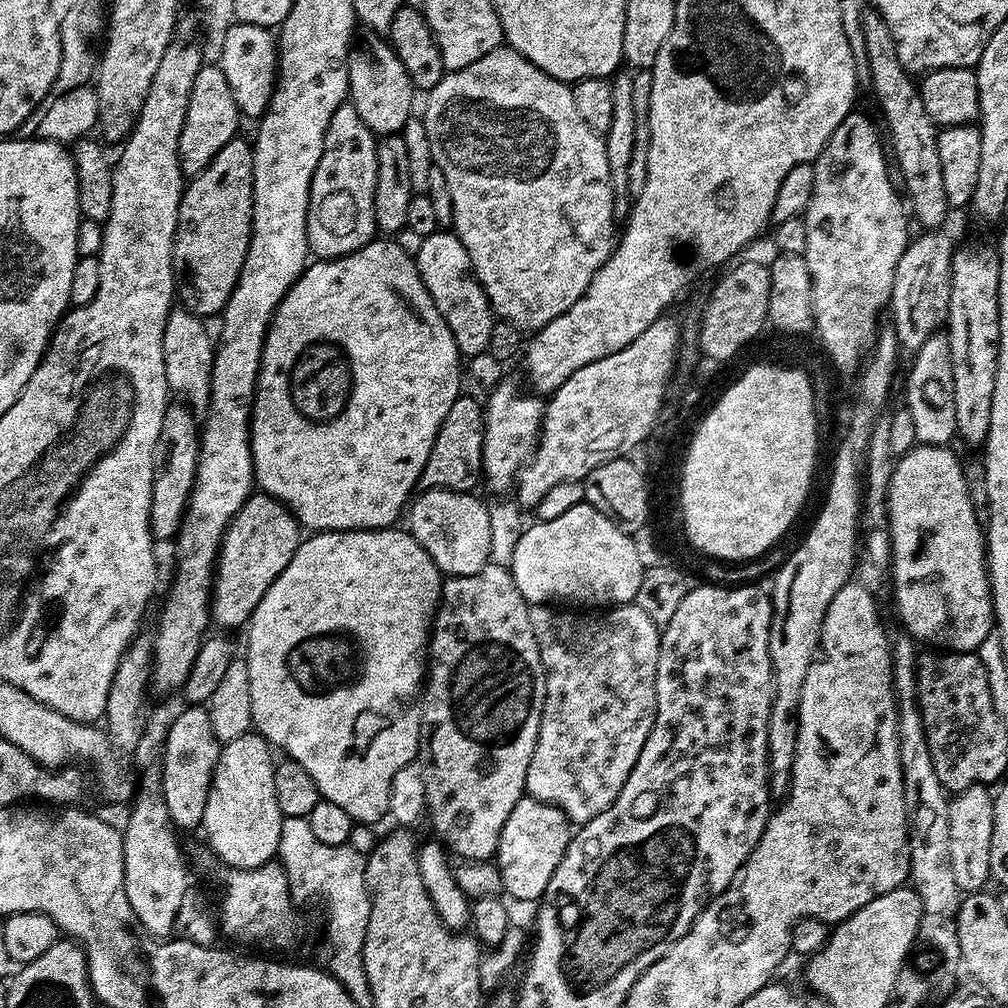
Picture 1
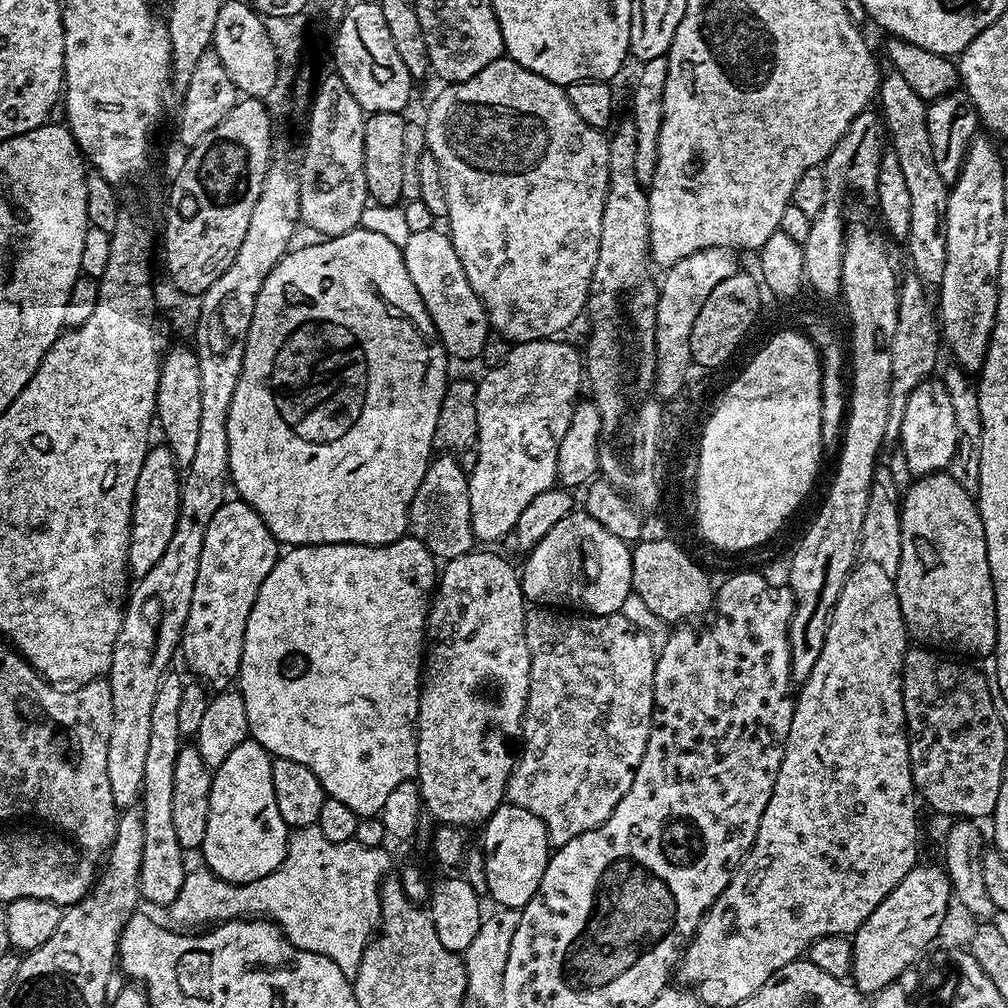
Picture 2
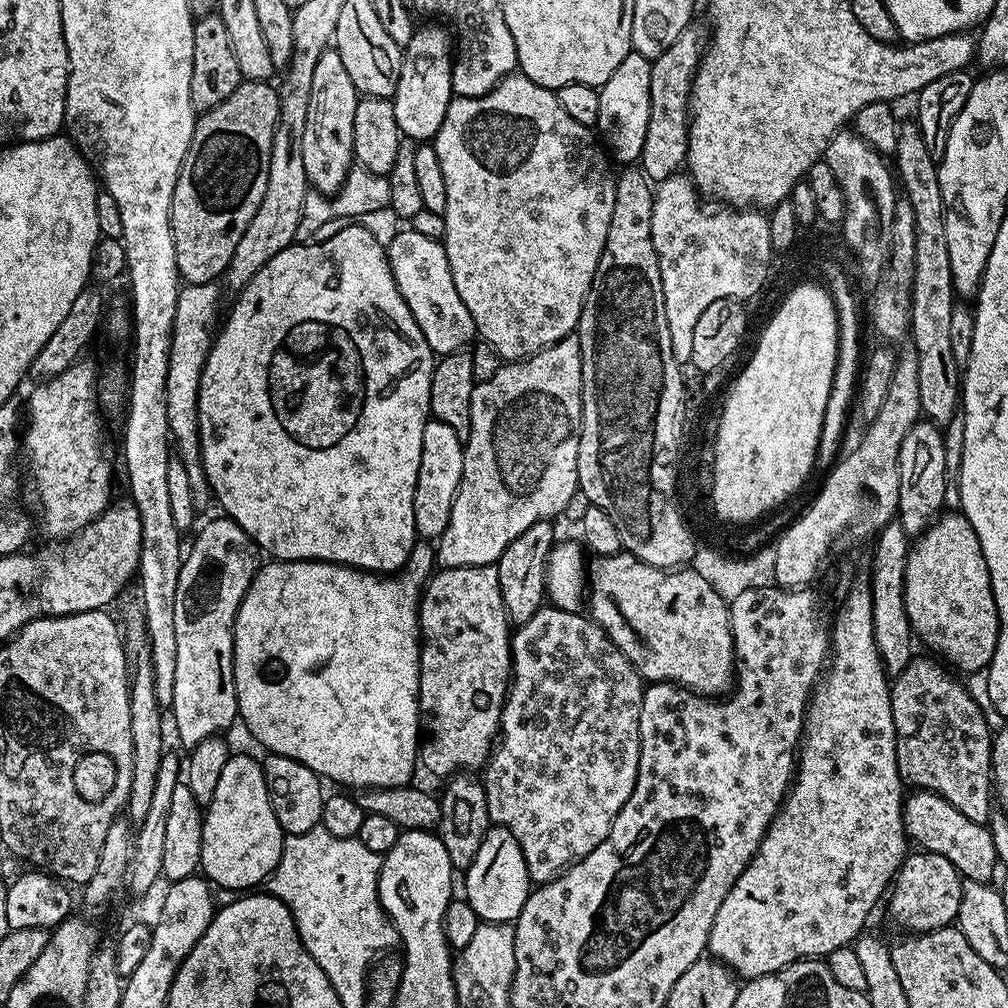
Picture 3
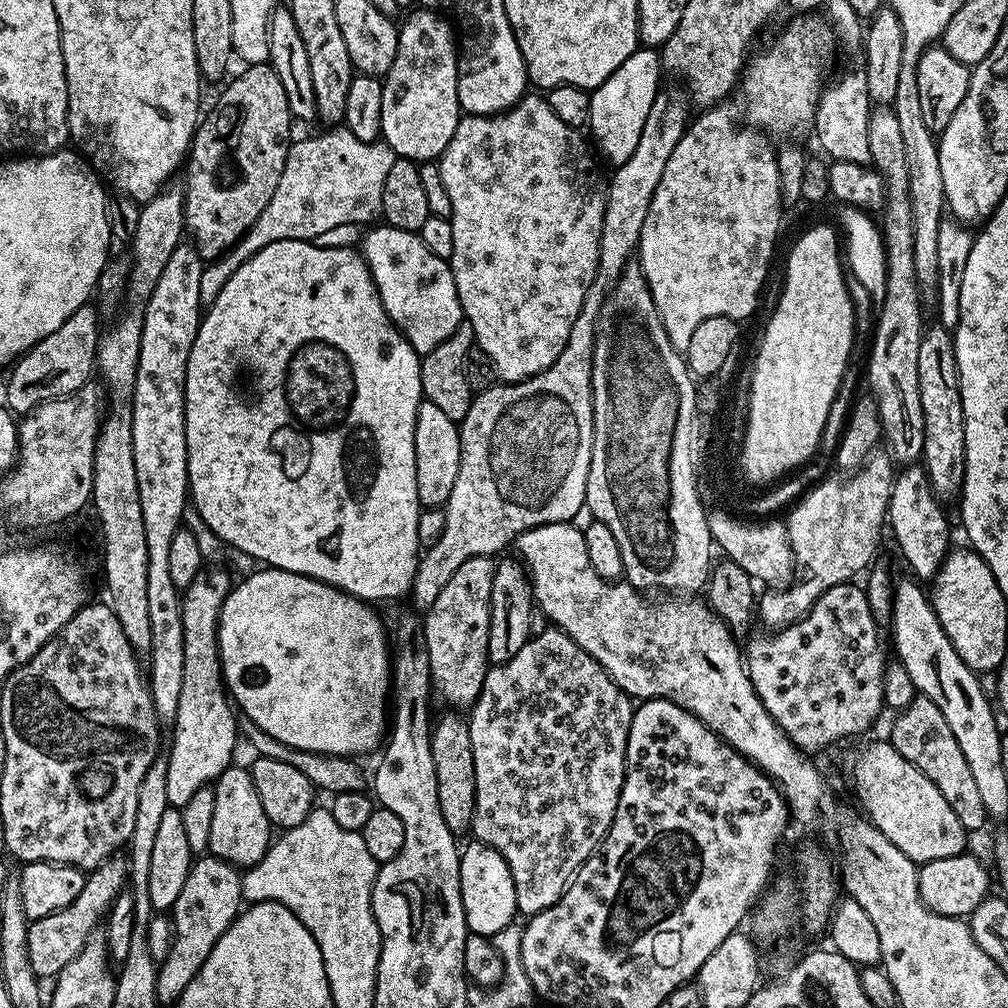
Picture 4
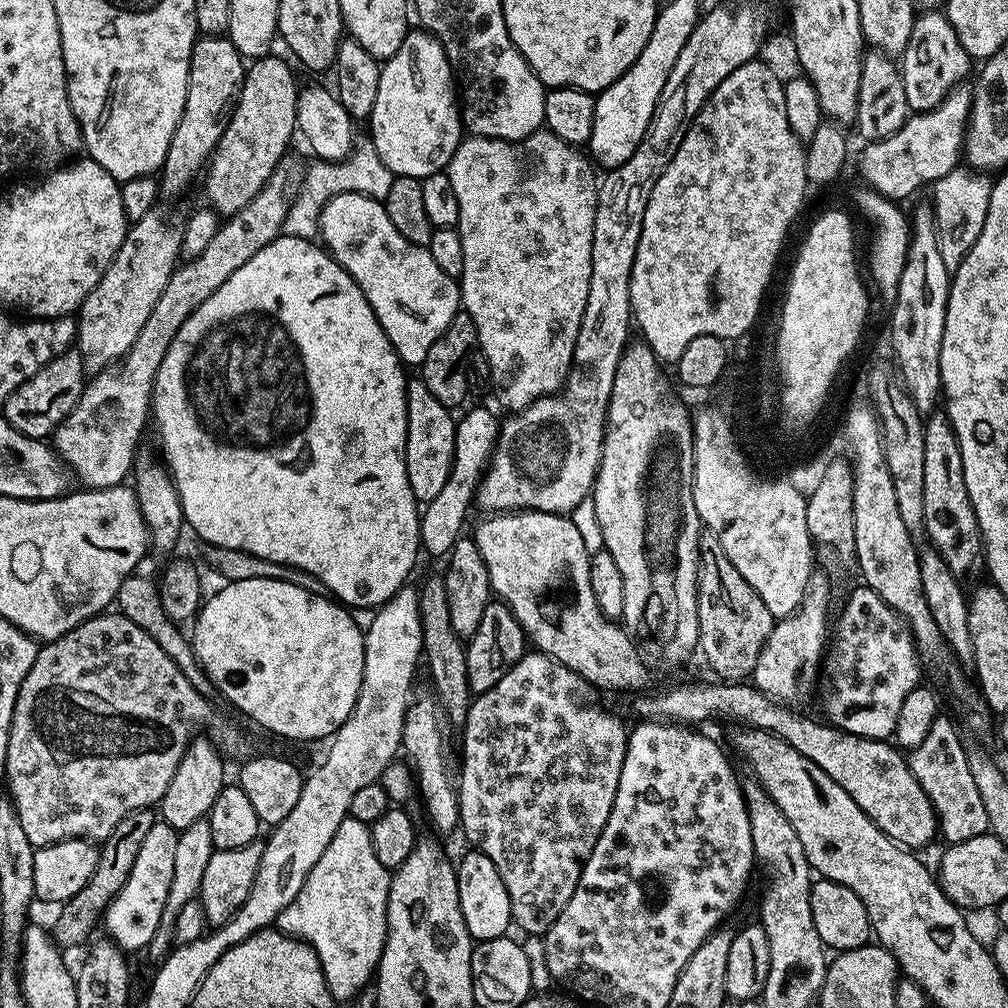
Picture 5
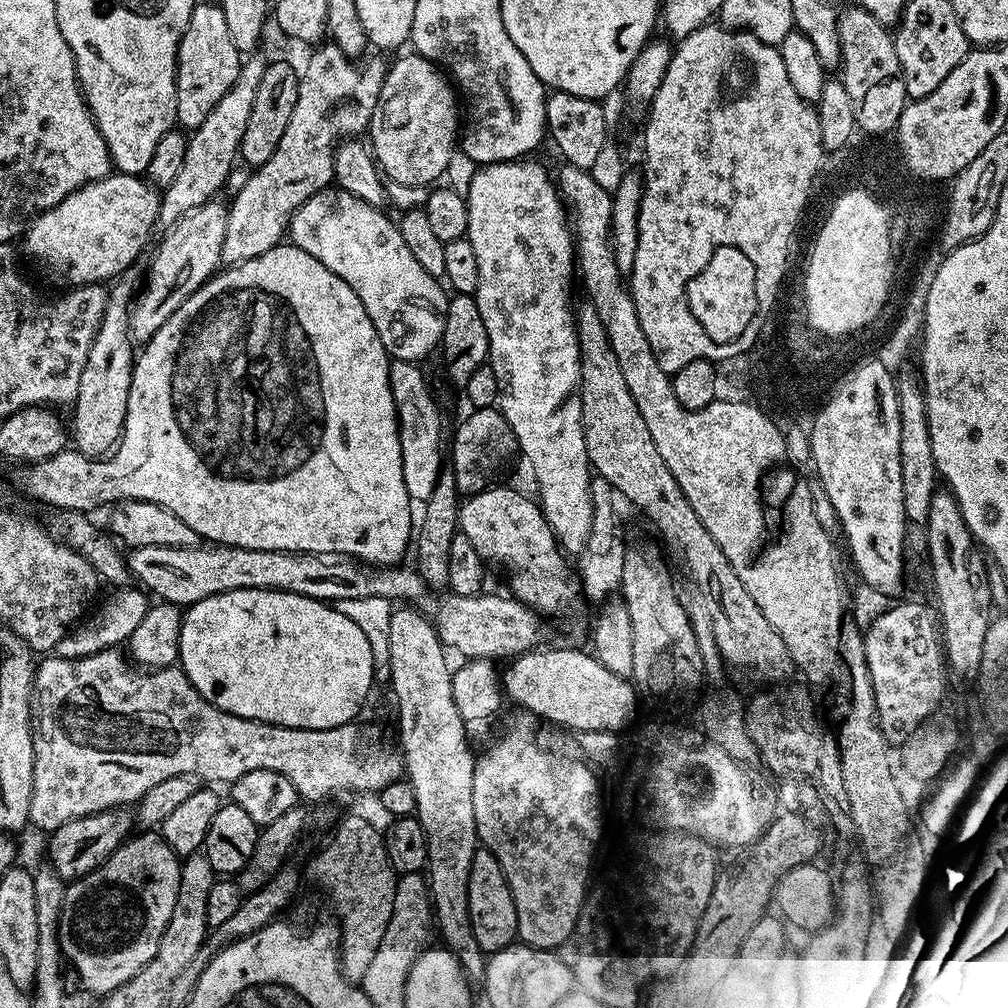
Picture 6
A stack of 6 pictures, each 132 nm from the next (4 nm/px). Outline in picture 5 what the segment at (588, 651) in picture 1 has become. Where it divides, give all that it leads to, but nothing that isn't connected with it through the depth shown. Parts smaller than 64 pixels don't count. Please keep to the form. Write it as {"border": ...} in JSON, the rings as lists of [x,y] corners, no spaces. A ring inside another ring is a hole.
{"border":[[[539,650],[525,651],[524,656],[510,671],[502,674],[502,679],[490,690],[479,693],[468,705],[468,717],[464,720],[464,761],[458,764],[458,795],[460,798],[460,823],[464,828],[464,836],[469,840],[475,851],[486,854],[490,862],[498,870],[506,890],[510,894],[510,910],[512,911],[512,924],[520,927],[524,934],[543,934],[548,927],[566,910],[566,902],[574,894],[584,869],[584,863],[590,858],[602,830],[606,826],[606,818],[610,818],[610,810],[614,806],[614,794],[618,790],[618,778],[622,774],[622,762],[628,749],[629,729],[612,712],[592,704],[594,689],[588,681],[584,680],[562,662],[550,658]]]}

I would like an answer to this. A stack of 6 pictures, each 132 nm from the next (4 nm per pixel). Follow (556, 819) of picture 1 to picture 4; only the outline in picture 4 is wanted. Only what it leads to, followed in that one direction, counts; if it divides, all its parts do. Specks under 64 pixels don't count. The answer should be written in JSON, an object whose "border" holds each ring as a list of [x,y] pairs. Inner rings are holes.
{"border":[[[472,842],[468,849],[461,851],[460,889],[469,933],[490,938],[517,919],[514,878],[510,878],[510,866],[506,866],[506,858],[498,850]]]}

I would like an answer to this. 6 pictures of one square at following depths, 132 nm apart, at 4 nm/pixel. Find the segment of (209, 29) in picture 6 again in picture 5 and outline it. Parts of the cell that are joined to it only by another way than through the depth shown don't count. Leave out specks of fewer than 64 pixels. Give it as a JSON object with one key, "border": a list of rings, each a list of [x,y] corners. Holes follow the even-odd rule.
{"border":[[[201,35],[192,47],[190,54],[190,74],[188,75],[188,89],[186,90],[186,106],[182,110],[182,118],[178,118],[178,126],[174,135],[170,137],[170,150],[166,150],[164,165],[158,173],[160,185],[160,196],[180,196],[196,180],[196,175],[203,173],[206,163],[216,151],[222,134],[232,121],[232,111],[236,109],[236,100],[240,97],[240,91],[244,85],[244,74],[246,71],[245,57],[232,45],[227,35],[210,36]]]}

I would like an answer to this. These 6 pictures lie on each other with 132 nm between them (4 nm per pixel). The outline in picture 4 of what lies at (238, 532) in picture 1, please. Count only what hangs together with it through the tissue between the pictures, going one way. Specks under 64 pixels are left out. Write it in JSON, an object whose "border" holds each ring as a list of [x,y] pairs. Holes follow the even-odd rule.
{"border":[[[205,567],[190,582],[190,586],[183,589],[181,606],[182,642],[185,646],[185,674],[182,679],[182,690],[178,697],[177,716],[172,732],[172,749],[166,752],[168,769],[166,770],[166,798],[169,805],[182,809],[198,790],[209,787],[233,763],[232,755],[236,752],[238,741],[238,716],[234,711],[233,701],[226,691],[224,677],[220,670],[220,647],[218,646],[218,626],[220,625],[220,611],[224,600],[234,587],[231,580],[220,568]]]}

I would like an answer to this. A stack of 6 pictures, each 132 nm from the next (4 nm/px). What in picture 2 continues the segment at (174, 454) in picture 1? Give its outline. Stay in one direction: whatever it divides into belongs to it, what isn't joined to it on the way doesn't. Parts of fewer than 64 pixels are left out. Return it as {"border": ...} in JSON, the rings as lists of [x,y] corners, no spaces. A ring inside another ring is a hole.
{"border":[[[163,446],[149,447],[146,458],[142,462],[142,470],[138,470],[138,482],[134,486],[134,498],[132,499],[132,525],[130,526],[130,536],[128,542],[128,571],[133,577],[139,578],[150,571],[158,562],[158,558],[162,558],[162,553],[166,551],[166,545],[170,542],[170,537],[174,534],[174,522],[178,520],[178,510],[180,509],[180,482],[182,479],[181,469],[177,468],[174,458],[170,454],[170,450]]]}

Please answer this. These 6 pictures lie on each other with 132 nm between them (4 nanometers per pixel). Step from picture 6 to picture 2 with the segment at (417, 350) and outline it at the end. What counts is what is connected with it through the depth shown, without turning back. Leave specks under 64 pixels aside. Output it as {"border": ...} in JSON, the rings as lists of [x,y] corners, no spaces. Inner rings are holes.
{"border":[[[433,227],[430,230],[408,232],[406,238],[408,241],[403,241],[402,251],[406,270],[410,270],[410,282],[414,282],[414,286],[434,322],[440,341],[444,343],[444,351],[453,361],[472,359],[475,361],[482,354],[482,346],[486,346],[490,325],[478,294],[474,294],[474,286],[470,286],[470,278],[466,278],[466,270],[462,270],[462,262],[458,262],[458,250],[454,250],[452,237],[448,235],[447,231],[440,230],[439,232]]]}

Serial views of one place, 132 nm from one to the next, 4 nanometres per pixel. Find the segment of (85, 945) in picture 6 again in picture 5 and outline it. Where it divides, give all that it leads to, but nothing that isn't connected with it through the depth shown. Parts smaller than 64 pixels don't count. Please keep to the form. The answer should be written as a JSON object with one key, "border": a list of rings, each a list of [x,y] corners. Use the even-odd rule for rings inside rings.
{"border":[[[158,822],[150,826],[150,834],[142,841],[142,850],[134,861],[134,870],[126,878],[126,886],[110,902],[104,912],[102,928],[105,928],[107,939],[111,940],[125,953],[132,954],[147,949],[160,925],[162,910],[166,906],[166,894],[170,894],[170,878],[174,878],[174,853],[178,847],[177,829]]]}

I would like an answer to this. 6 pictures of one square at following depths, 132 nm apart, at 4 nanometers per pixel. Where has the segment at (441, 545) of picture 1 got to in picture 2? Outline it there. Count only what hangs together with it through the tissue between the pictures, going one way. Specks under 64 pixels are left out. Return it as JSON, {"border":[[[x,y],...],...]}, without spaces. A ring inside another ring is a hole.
{"border":[[[452,454],[433,455],[426,474],[422,474],[422,482],[418,482],[418,490],[408,511],[408,532],[427,546],[429,553],[440,562],[458,558],[474,548],[468,497],[469,473],[456,459]]]}

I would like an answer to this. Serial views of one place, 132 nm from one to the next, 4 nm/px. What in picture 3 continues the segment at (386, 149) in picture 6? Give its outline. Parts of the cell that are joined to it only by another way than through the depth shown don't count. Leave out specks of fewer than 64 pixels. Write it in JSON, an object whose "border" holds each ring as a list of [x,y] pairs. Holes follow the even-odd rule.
{"border":[[[438,24],[433,25],[417,27],[412,33],[410,42],[404,46],[403,65],[400,67],[398,86],[392,97],[394,114],[401,133],[407,139],[414,139],[418,142],[435,137],[436,132],[441,128],[442,120],[449,108],[449,102],[454,98],[452,91],[452,61],[454,59],[452,38],[445,27]]]}

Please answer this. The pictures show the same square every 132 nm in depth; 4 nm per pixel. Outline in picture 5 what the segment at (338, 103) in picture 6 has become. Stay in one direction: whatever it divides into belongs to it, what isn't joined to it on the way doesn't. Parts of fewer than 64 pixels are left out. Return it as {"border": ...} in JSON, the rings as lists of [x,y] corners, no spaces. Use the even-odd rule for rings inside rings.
{"border":[[[285,154],[281,158],[280,165],[276,167],[274,174],[270,174],[268,185],[246,207],[238,210],[236,215],[227,217],[219,225],[217,233],[214,234],[214,238],[200,257],[177,267],[172,273],[166,290],[162,290],[162,298],[158,298],[154,310],[150,310],[150,318],[146,318],[146,326],[142,326],[142,334],[134,338],[127,354],[116,361],[112,367],[95,373],[85,383],[84,393],[78,398],[74,410],[70,410],[67,418],[52,433],[51,447],[56,449],[56,455],[64,461],[73,477],[77,481],[81,480],[84,488],[113,488],[124,484],[129,479],[138,459],[136,447],[139,446],[140,439],[144,436],[144,423],[149,423],[150,420],[152,383],[156,381],[158,366],[162,366],[162,358],[166,358],[166,350],[170,350],[170,342],[174,342],[174,334],[178,334],[182,322],[186,322],[186,318],[194,314],[197,306],[206,302],[206,298],[210,298],[210,294],[214,294],[214,290],[218,290],[218,286],[222,286],[222,282],[226,282],[226,278],[230,278],[230,274],[234,274],[238,266],[246,266],[246,262],[250,262],[250,258],[254,258],[254,254],[258,254],[262,246],[266,246],[271,240],[281,235],[286,222],[286,214],[292,205],[292,197],[300,193],[300,184],[304,180],[306,167],[305,161],[302,162],[292,155]]]}

